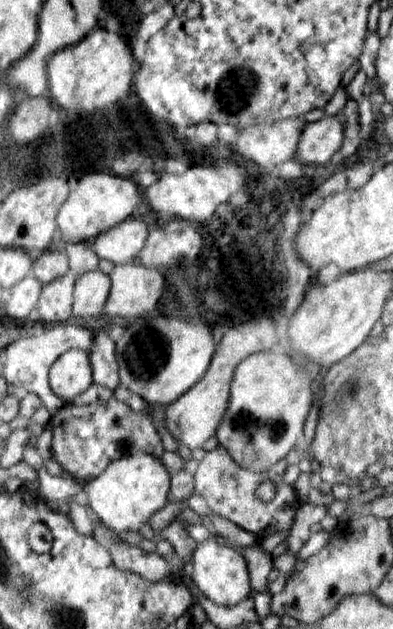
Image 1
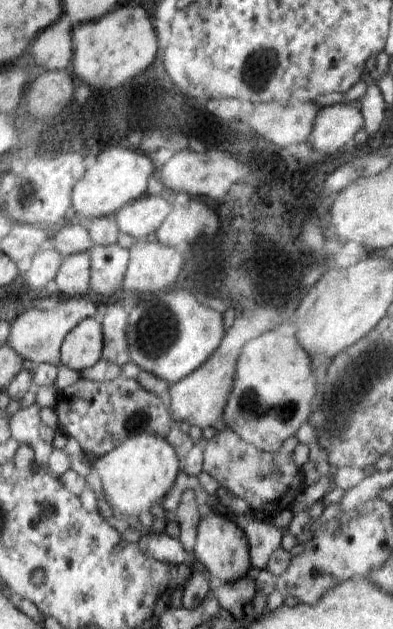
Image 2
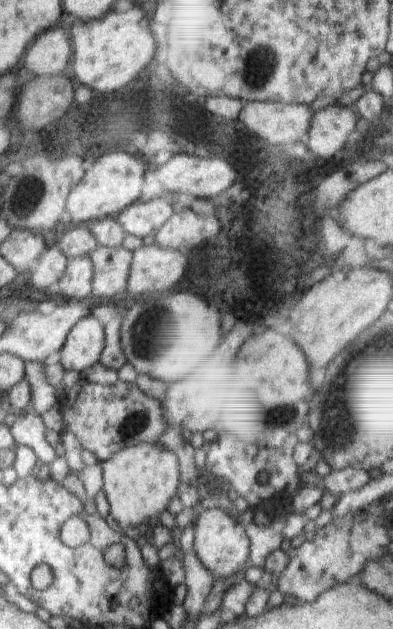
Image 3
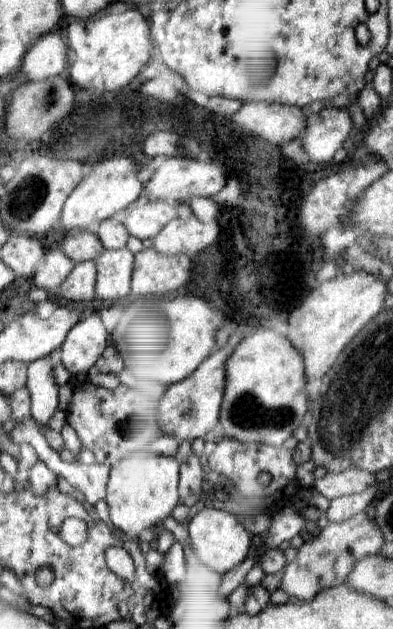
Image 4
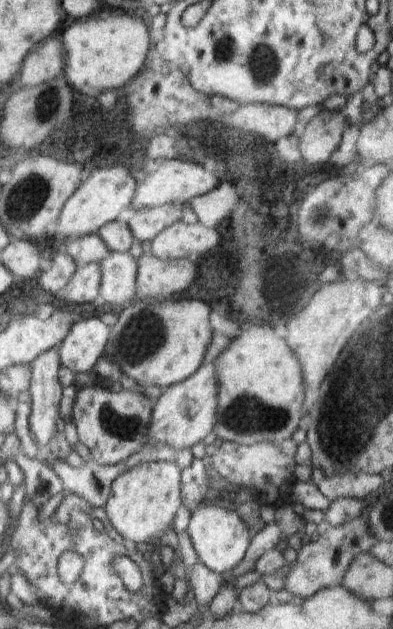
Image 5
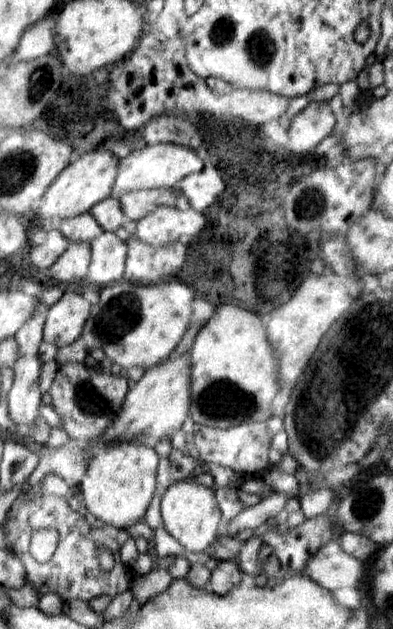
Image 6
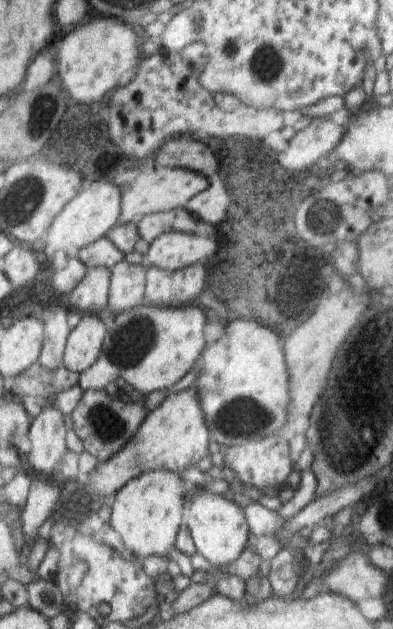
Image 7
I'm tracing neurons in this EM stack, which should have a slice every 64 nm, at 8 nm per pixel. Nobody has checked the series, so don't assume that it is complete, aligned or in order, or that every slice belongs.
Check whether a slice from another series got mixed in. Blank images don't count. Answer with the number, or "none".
none

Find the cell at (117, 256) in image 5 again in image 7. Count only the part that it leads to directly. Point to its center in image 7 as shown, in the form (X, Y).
(128, 290)

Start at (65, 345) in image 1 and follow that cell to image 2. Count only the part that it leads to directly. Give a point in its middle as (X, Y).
(40, 336)

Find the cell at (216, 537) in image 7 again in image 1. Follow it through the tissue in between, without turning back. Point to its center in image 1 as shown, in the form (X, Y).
(220, 573)

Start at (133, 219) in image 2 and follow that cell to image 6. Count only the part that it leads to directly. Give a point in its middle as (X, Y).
(137, 204)

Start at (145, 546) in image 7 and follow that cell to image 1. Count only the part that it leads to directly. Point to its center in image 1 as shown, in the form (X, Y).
(132, 490)

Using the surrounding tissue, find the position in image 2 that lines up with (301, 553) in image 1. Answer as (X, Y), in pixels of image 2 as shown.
(306, 534)

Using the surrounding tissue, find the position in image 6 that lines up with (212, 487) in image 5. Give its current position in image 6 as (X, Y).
(187, 469)

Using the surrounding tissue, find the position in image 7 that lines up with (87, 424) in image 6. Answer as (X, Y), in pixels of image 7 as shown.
(110, 447)

